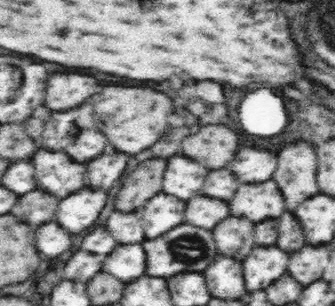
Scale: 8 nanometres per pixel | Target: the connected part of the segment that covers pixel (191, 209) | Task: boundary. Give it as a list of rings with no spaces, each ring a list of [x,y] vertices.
[[[194,196],[186,202],[184,220],[192,226],[200,226],[212,230],[220,220],[230,216],[230,208],[226,202],[208,198],[208,196]]]

